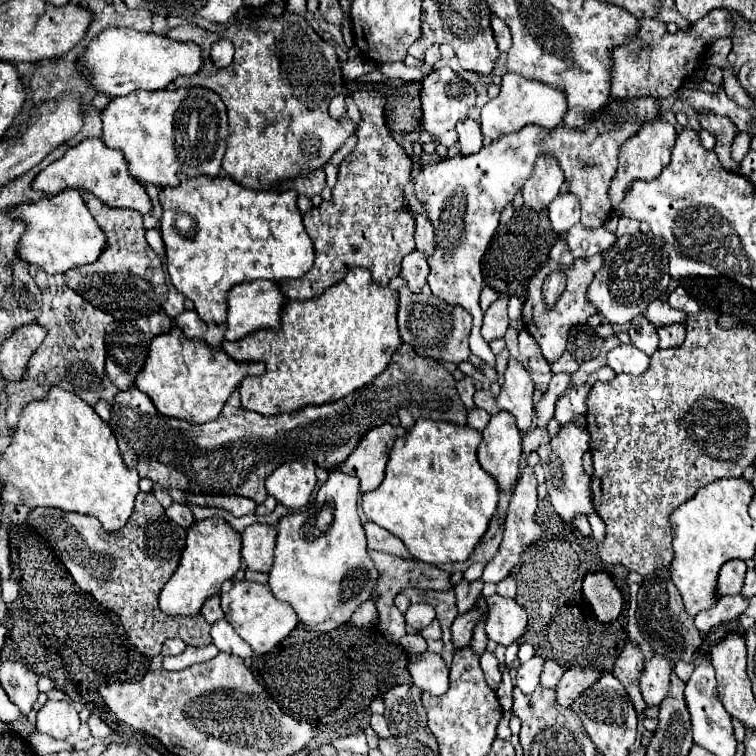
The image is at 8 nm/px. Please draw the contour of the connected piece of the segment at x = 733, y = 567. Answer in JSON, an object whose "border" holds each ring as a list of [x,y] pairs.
{"border":[[[729,560],[723,564],[717,578],[717,596],[739,594],[743,588],[747,566],[743,560]]]}

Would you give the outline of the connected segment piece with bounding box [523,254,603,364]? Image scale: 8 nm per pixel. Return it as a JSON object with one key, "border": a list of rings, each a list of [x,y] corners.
{"border":[[[597,254],[597,256],[591,256],[591,258],[579,258],[571,266],[563,266],[563,270],[567,274],[567,288],[565,288],[563,296],[559,298],[559,302],[553,310],[545,308],[545,302],[543,302],[543,296],[541,296],[541,286],[543,286],[545,276],[549,274],[549,270],[555,270],[555,268],[561,268],[561,266],[553,260],[549,260],[547,264],[543,264],[531,276],[529,288],[527,288],[527,300],[525,300],[525,306],[523,306],[523,322],[525,322],[527,332],[537,340],[537,344],[539,344],[539,348],[541,348],[541,352],[543,352],[543,356],[549,364],[553,364],[555,360],[559,360],[563,356],[571,326],[575,326],[579,322],[587,322],[589,316],[597,314],[597,308],[593,304],[589,304],[589,300],[587,300],[587,288],[589,288],[593,276],[595,276],[595,270],[599,270],[601,264],[603,264],[603,258],[601,258],[601,254]]]}

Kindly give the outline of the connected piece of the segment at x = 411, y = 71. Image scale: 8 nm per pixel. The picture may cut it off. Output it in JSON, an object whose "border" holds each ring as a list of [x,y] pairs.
{"border":[[[403,62],[381,64],[381,66],[377,66],[377,70],[383,72],[385,76],[389,76],[389,78],[401,78],[401,80],[405,80],[405,82],[409,82],[409,80],[421,80],[421,78],[423,78],[419,68],[409,68],[409,66],[405,66]]]}

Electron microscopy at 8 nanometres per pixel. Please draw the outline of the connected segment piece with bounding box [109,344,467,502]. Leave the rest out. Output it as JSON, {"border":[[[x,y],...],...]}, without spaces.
{"border":[[[401,344],[385,372],[371,384],[343,400],[347,402],[337,400],[325,406],[305,406],[289,414],[261,416],[241,406],[239,388],[235,388],[217,420],[189,424],[161,416],[149,396],[131,386],[113,398],[109,426],[117,438],[125,466],[135,468],[141,478],[183,492],[239,494],[263,502],[267,496],[265,478],[273,468],[295,458],[311,458],[319,468],[333,468],[353,452],[365,432],[385,424],[395,412],[401,414],[403,428],[411,428],[417,418],[467,424],[467,408],[457,396],[453,376],[441,362],[417,356],[409,344]]]}

